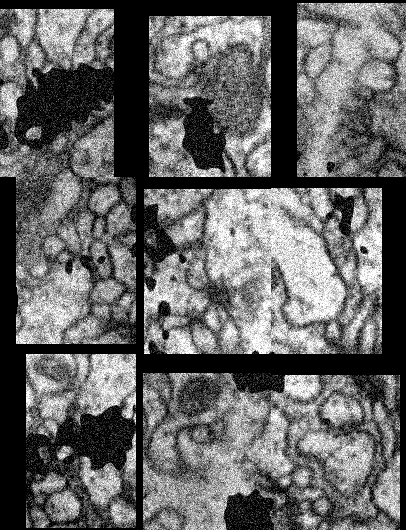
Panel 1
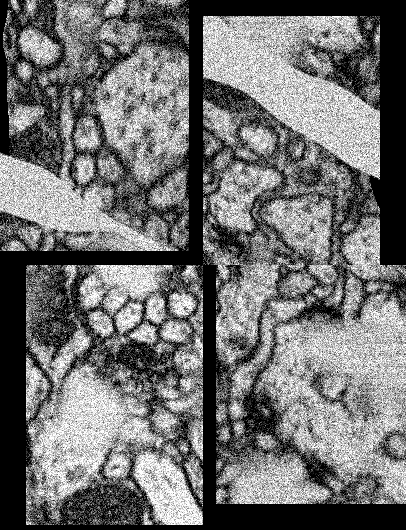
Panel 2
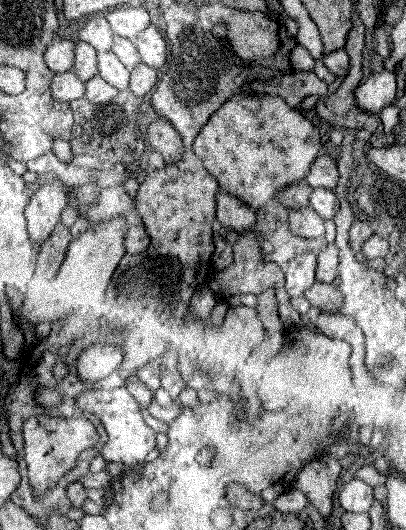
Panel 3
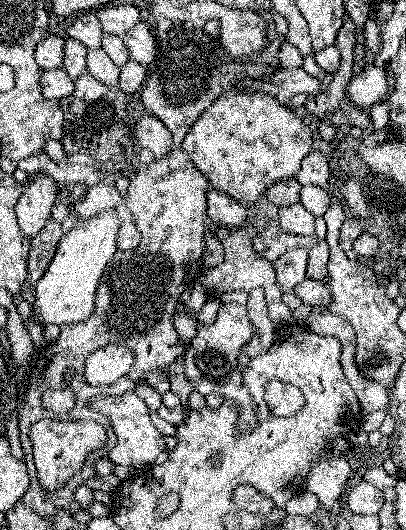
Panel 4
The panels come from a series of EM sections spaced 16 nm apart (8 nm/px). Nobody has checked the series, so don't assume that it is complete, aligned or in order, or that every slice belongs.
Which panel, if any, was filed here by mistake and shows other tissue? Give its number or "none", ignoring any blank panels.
none

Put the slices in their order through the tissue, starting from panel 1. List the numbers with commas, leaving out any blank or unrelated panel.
1, 4, 3, 2

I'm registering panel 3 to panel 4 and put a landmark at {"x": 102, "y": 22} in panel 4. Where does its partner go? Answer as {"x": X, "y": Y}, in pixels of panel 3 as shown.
{"x": 111, "y": 25}

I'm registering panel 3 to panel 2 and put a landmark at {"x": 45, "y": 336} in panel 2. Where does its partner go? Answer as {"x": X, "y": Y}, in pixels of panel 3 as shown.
{"x": 199, "y": 95}

